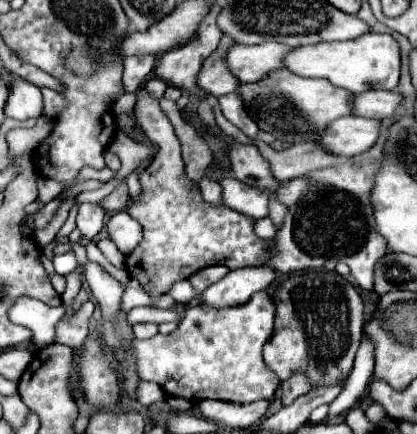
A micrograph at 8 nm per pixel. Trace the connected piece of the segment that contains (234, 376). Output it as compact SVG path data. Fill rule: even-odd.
M269 291L255 293L245 305L237 305L237 307L223 307L223 309L213 309L213 307L211 307L211 309L209 309L207 305L193 305L193 307L189 307L189 309L185 311L183 321L179 323L179 327L177 327L171 335L161 335L161 333L157 333L157 335L151 337L151 339L143 339L143 341L141 341L141 339L133 339L133 341L131 341L131 355L133 355L135 365L137 365L137 375L139 375L141 379L145 379L145 381L153 381L153 383L161 385L167 395L181 397L181 399L187 399L187 401L195 399L193 403L197 403L199 399L223 399L223 401L235 401L235 403L253 403L253 401L257 401L257 399L271 399L271 395L273 395L275 389L279 387L279 377L265 365L265 361L263 361L263 345L265 345L265 341L271 337L271 331L273 331L273 315L275 315L275 305L273 305L273 301L271 301Z

